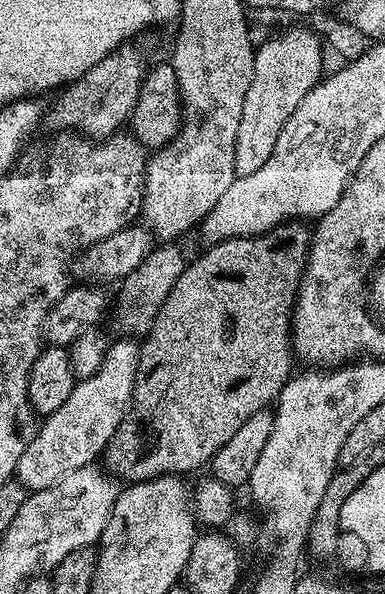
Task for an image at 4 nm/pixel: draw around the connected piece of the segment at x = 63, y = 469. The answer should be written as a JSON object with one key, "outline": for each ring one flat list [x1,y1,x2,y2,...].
{"outline":[[137,340,135,342,118,341,115,345,113,342,109,346,100,371,94,377,78,381,72,395,68,395,67,401,55,413,49,414,41,422,38,433,32,439,32,443,28,443,24,455,20,455,20,463,18,464,16,481,19,481,26,488,26,491,52,487,52,483,64,479,64,475,68,475,85,465,95,464,105,454,106,444,113,439,114,432,122,426,122,422,127,420,128,410,131,408,139,352,140,345]]}

